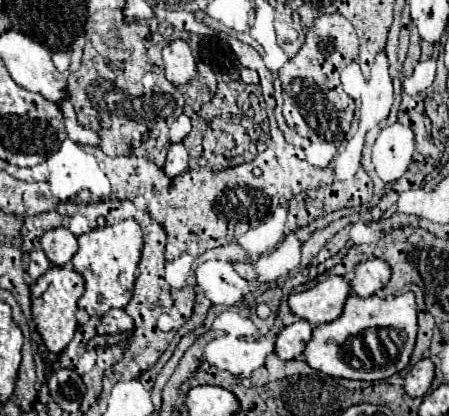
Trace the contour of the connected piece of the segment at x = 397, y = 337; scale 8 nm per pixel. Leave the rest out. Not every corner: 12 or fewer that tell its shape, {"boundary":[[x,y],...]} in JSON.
{"boundary":[[352,293],[314,329],[304,357],[330,377],[378,381],[406,369],[414,293]]}

